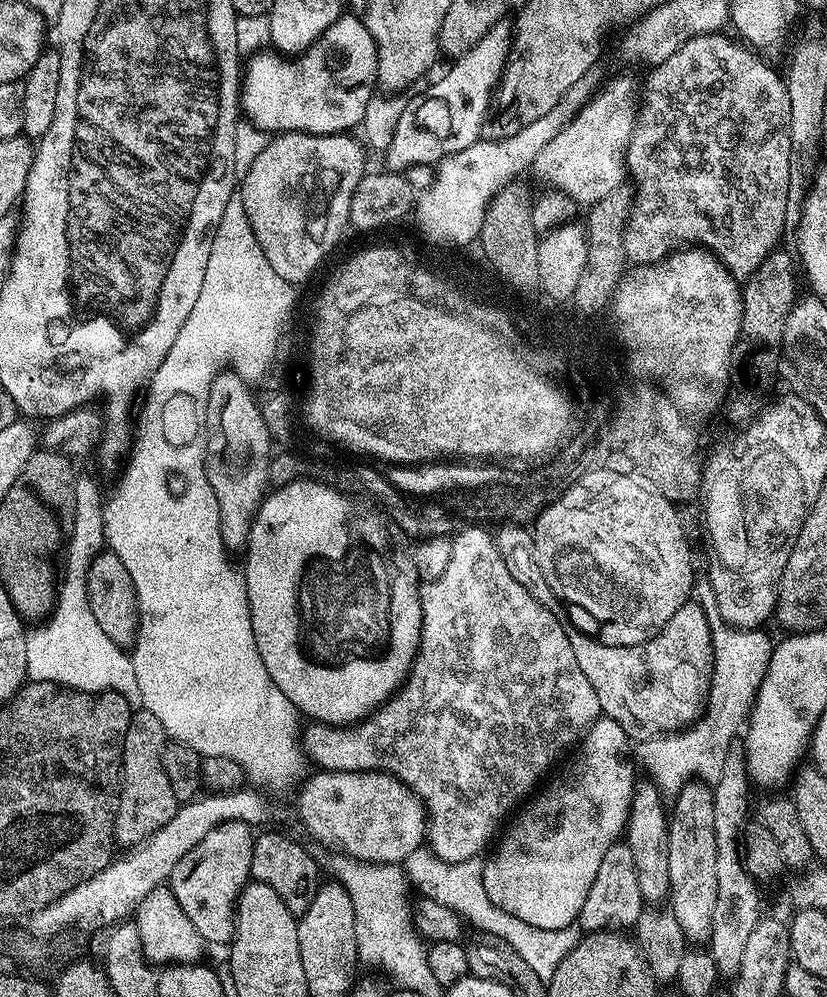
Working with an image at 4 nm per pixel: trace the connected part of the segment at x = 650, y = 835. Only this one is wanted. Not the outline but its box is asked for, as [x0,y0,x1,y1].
[626,778,670,902]

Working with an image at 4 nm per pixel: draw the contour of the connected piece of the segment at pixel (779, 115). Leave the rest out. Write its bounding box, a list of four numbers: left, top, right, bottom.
[624,34,790,278]

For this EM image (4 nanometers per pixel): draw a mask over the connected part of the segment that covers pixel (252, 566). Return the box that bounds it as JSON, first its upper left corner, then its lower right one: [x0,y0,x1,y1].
[242,479,422,726]

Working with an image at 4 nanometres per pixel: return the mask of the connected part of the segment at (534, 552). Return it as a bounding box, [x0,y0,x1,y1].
[530,473,693,646]

